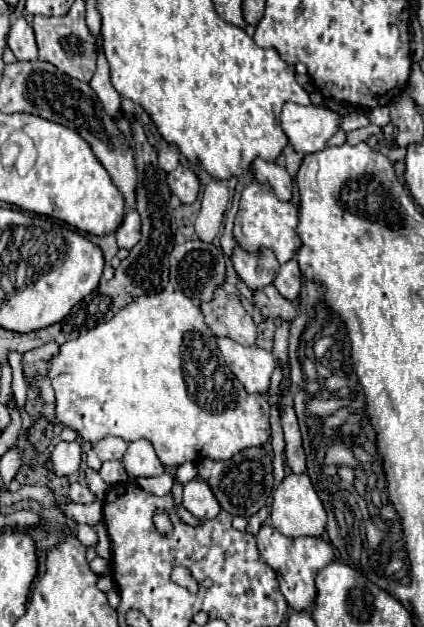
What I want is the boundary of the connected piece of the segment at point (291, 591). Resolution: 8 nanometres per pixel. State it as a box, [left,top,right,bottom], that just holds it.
[256,523,334,611]

